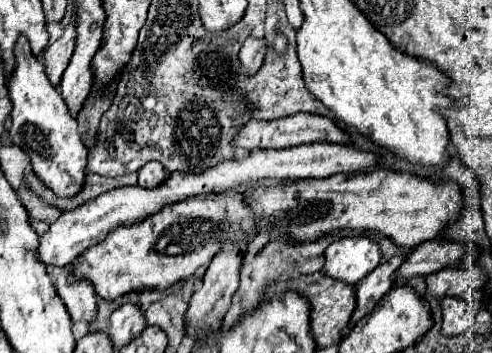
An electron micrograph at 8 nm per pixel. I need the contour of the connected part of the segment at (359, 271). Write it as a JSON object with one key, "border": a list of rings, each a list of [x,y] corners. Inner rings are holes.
{"border":[[[346,237],[324,253],[322,273],[346,285],[358,285],[380,263],[378,243],[368,237]]]}

